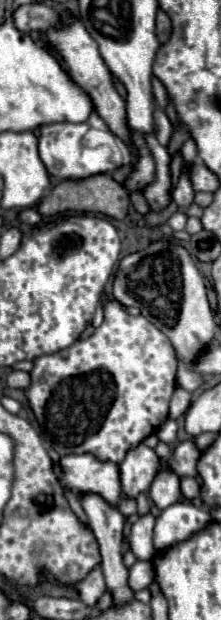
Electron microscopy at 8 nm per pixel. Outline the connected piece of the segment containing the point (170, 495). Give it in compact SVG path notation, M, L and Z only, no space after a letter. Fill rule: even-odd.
M162 470L152 488L148 490L150 492L150 498L152 502L162 510L162 508L168 508L170 504L178 502L182 498L182 492L180 492L180 478L168 470Z

